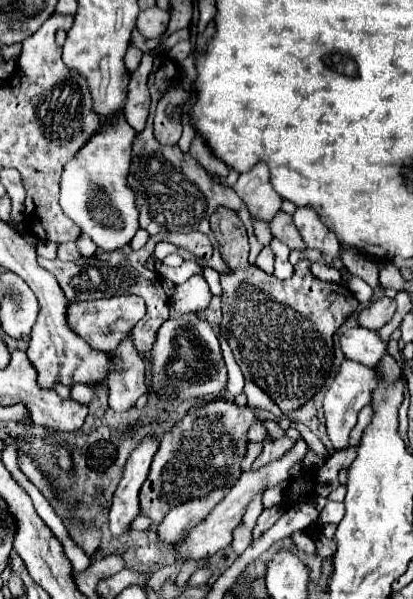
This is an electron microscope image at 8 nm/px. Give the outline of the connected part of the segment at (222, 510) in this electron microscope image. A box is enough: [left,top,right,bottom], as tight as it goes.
[174,439,306,559]

